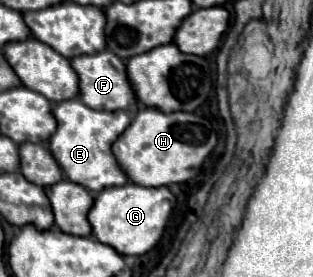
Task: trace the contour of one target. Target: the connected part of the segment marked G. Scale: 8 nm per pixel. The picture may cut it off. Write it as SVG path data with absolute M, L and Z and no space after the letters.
M126 183L122 187L106 187L94 197L94 205L88 211L88 221L92 225L92 235L114 247L120 255L144 255L162 237L166 221L172 213L174 195L168 187L142 187L136 183Z

